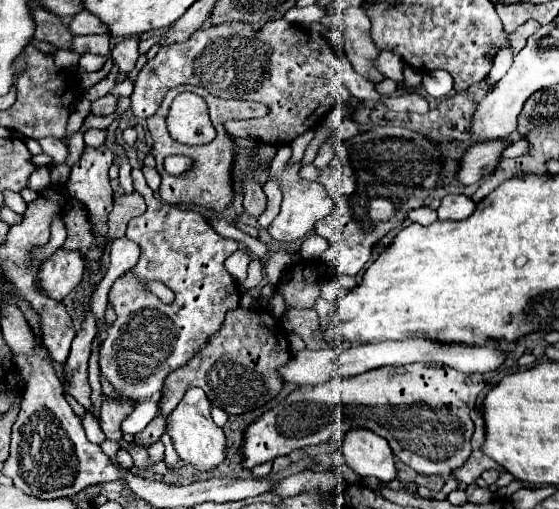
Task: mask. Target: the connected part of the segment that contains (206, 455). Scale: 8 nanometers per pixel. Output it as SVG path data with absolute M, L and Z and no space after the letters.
M188 389L184 399L168 417L168 431L172 435L178 457L198 471L214 471L226 457L226 437L218 429L210 415L210 401L202 389Z

